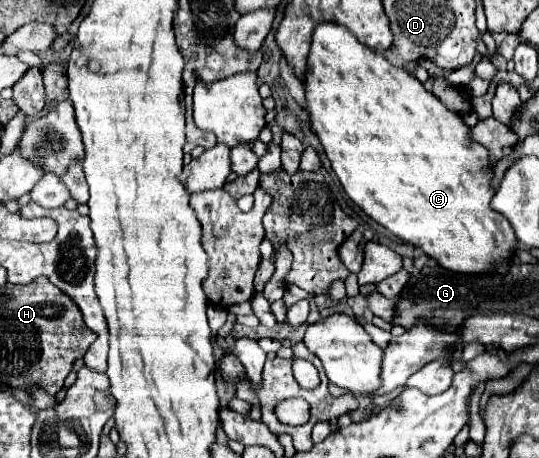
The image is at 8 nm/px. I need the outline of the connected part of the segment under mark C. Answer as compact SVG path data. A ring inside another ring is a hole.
M323 21L317 23L311 37L303 89L311 131L323 145L335 175L355 205L399 239L421 247L445 269L457 273L507 271L517 239L509 221L489 207L495 193L489 187L493 179L489 153L469 141L469 127L465 127L463 119L427 91L417 77L403 67L391 65L377 51L369 51L345 25Z

